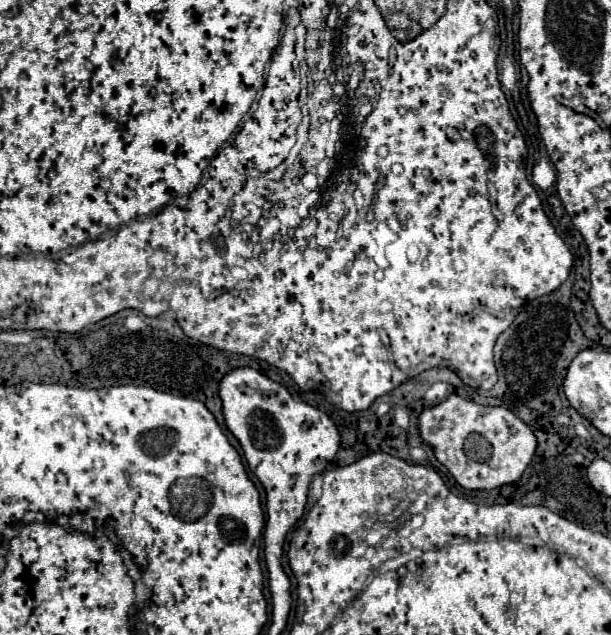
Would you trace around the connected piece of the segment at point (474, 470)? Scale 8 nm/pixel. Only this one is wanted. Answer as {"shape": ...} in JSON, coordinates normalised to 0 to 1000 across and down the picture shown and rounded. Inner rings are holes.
{"shape":[[[738,620],[722,636],[692,646],[686,655],[686,677],[692,696],[709,706],[712,721],[764,772],[804,772],[846,759],[879,706],[869,674],[836,646],[784,639],[748,620]]]}

